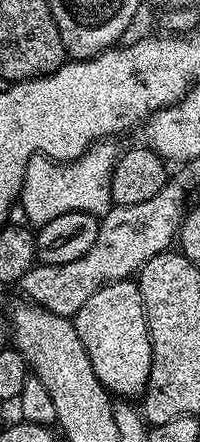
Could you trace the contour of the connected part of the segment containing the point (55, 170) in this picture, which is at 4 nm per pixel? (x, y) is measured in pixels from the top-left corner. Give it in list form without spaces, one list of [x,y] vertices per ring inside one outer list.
[[[106,141],[94,143],[73,162],[54,162],[42,154],[35,154],[27,161],[21,206],[23,202],[23,214],[32,227],[44,226],[49,220],[57,220],[57,216],[65,216],[65,212],[102,216],[111,209],[111,169],[115,166],[117,150],[107,145],[111,144]]]

